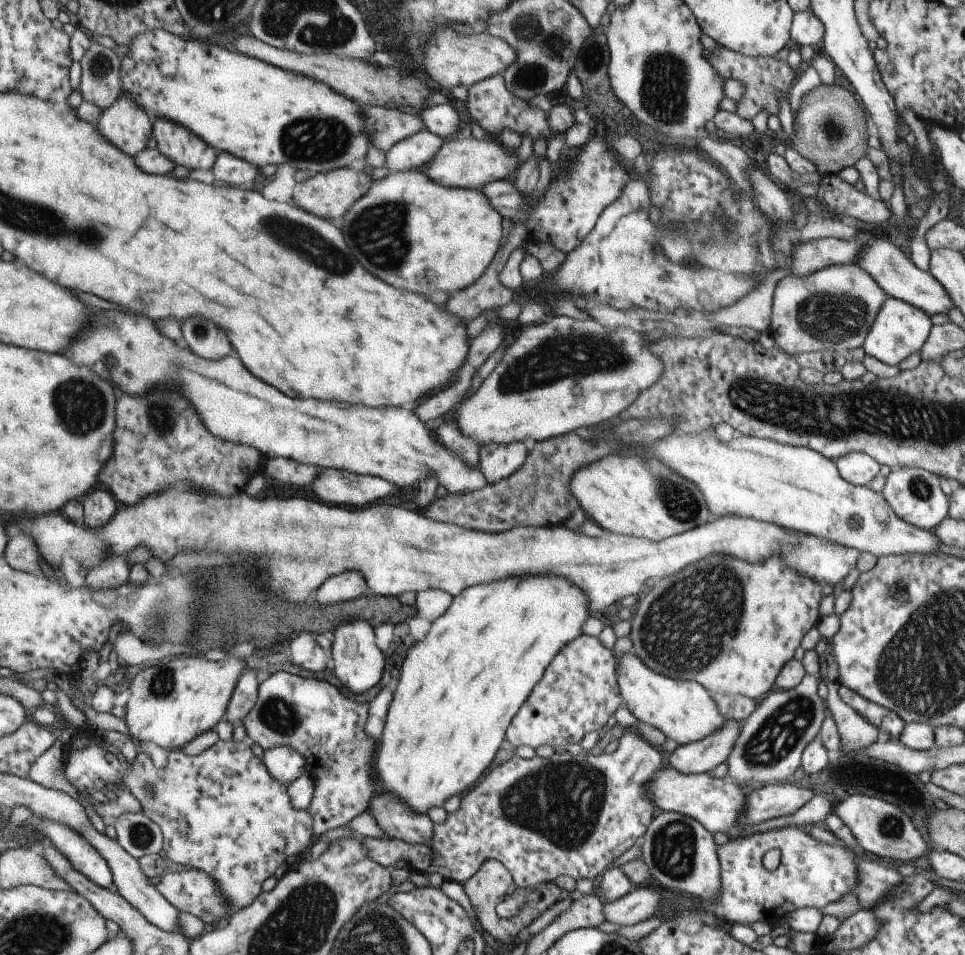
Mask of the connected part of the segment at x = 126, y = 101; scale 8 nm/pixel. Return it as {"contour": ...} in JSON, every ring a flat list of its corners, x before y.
{"contour":[[121,94,110,108,102,109,96,128,118,150,134,156,148,144,153,118,146,110,138,108,130,94]]}

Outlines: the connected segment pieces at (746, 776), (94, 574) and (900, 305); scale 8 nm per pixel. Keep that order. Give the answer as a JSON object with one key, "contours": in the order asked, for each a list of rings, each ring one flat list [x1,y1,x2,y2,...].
{"contours":[[[805,675,792,690,770,692,763,702,745,720,727,758,727,779,748,784,748,791,758,790,768,783,789,779,801,765,804,748,819,734,820,726,828,715,826,700,817,693,817,677]],[[108,556,98,568,88,570,86,574,86,586,90,588,108,588,108,586,120,586,128,580,130,574,130,564,128,556]],[[888,297,888,300,882,304,878,318,866,335,862,347,866,355,873,356,888,366,896,367,902,360,921,350,926,339,930,336,932,327,930,315,914,308,910,303]]]}

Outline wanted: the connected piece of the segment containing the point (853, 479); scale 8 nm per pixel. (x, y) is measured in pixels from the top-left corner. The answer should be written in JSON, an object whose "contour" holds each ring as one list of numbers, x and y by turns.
{"contour":[[851,452,835,460,838,474,856,486,869,486,880,473,880,464,864,453]]}

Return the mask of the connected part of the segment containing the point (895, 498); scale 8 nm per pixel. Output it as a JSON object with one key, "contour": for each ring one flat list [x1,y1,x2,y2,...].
{"contour":[[912,467,892,471,886,477,886,484,882,493,886,502,896,512,896,516,916,528,934,531,934,528,948,516,949,496,942,490,940,477,938,478,936,474,926,469]]}

